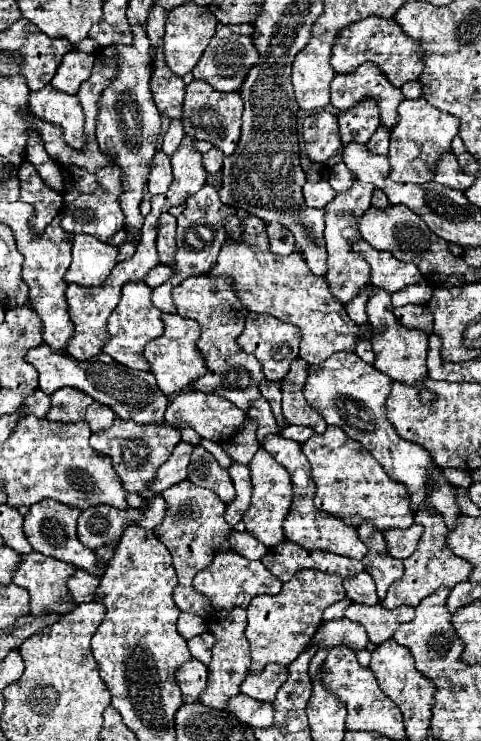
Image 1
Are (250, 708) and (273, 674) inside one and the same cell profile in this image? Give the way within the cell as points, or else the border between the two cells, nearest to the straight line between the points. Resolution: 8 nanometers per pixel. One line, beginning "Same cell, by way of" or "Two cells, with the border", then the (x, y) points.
Two cells, with the border (240, 694), (248, 695), (248, 697), (252, 697), (252, 699), (257, 699), (258, 701), (272, 704)

